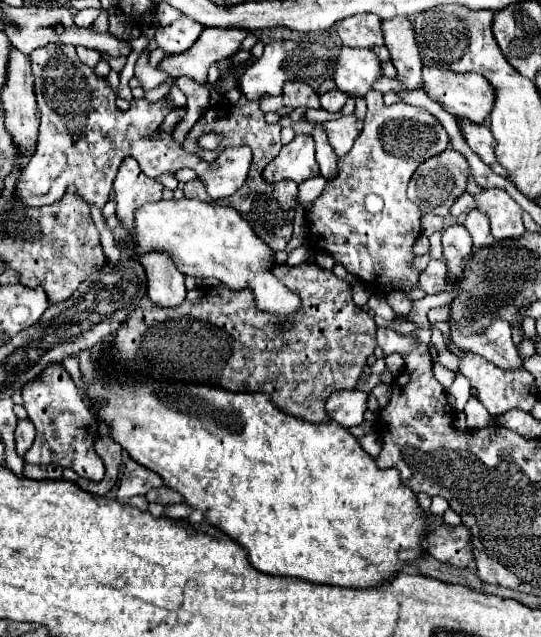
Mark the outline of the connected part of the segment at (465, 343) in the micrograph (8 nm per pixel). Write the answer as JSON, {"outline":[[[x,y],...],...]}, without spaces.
{"outline":[[[495,321],[487,329],[487,333],[475,337],[463,337],[459,331],[451,329],[451,337],[457,347],[471,353],[479,353],[503,369],[523,367],[523,361],[519,359],[517,347],[513,343],[511,325],[507,321]]]}

